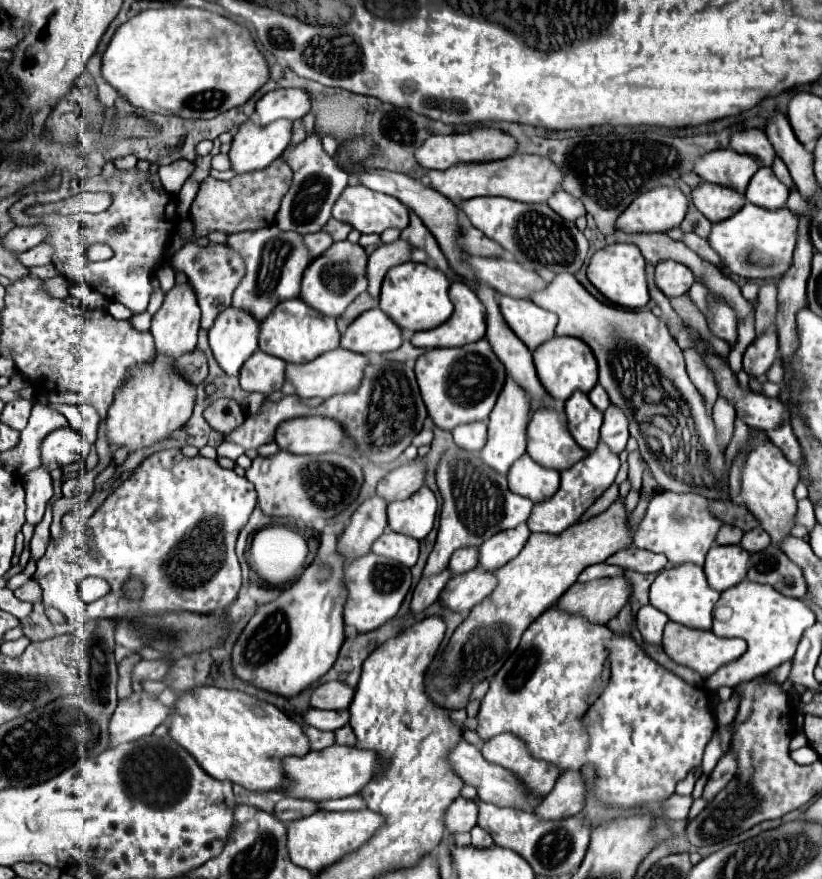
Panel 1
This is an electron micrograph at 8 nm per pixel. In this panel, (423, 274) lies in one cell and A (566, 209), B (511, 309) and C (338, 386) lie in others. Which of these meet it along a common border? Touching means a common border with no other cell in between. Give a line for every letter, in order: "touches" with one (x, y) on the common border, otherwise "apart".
A: apart
B: apart
C: apart

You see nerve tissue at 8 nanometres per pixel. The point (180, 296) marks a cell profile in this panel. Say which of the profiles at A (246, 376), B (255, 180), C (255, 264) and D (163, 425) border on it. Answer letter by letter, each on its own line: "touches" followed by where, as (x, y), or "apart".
A: apart
B: apart
C: apart
D: touches (165, 356)

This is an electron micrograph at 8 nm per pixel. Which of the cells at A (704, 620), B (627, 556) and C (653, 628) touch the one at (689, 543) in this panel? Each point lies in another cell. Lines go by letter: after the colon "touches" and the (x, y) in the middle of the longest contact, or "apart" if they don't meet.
A: touches (686, 563)
B: touches (652, 551)
C: apart

